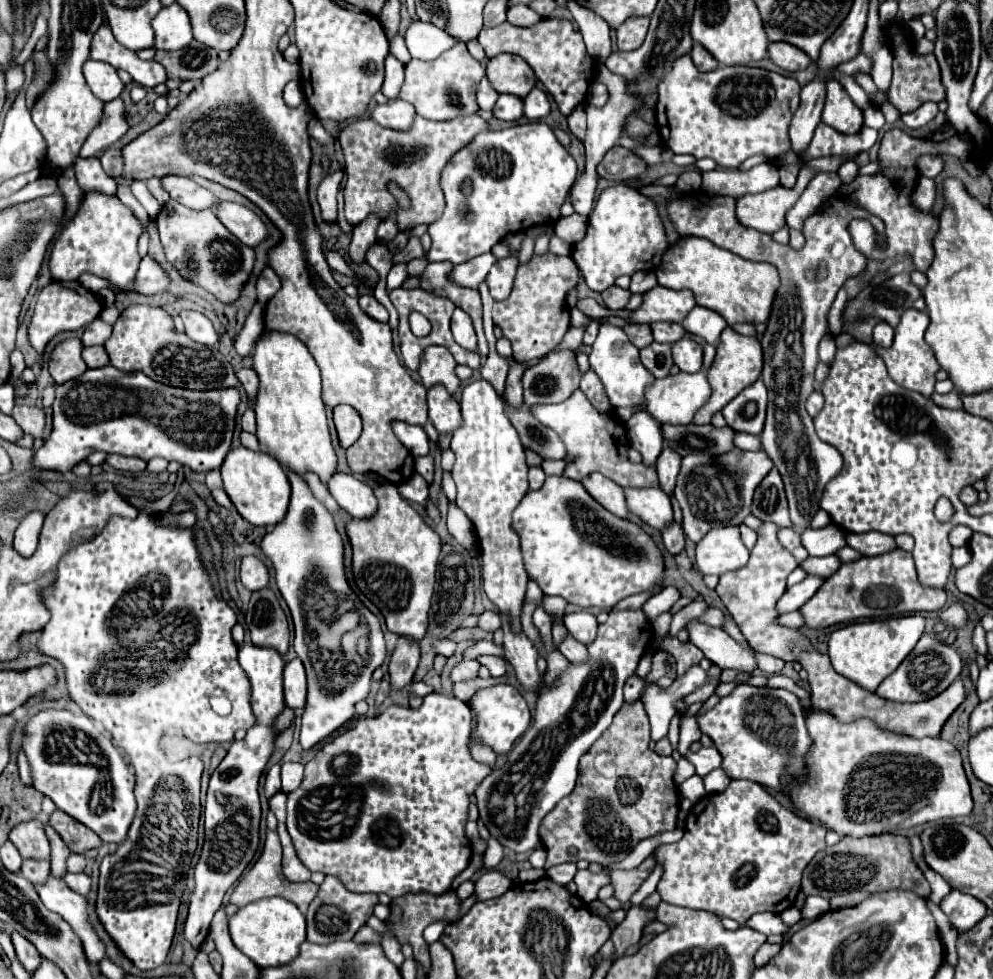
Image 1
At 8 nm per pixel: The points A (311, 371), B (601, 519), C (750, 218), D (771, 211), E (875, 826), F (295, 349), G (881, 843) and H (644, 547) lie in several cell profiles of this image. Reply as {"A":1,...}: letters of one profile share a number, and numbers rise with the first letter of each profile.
{"A":1,"B":2,"C":3,"D":3,"E":4,"F":1,"G":5,"H":2}

